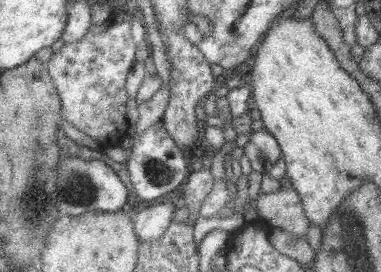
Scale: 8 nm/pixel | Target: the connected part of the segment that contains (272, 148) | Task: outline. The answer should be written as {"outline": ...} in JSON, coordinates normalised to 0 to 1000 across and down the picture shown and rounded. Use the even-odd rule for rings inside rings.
{"outline":[[[696,474],[659,485],[654,522],[638,544],[635,563],[654,577],[661,625],[688,640],[709,632],[730,585],[743,577],[722,500]]]}

